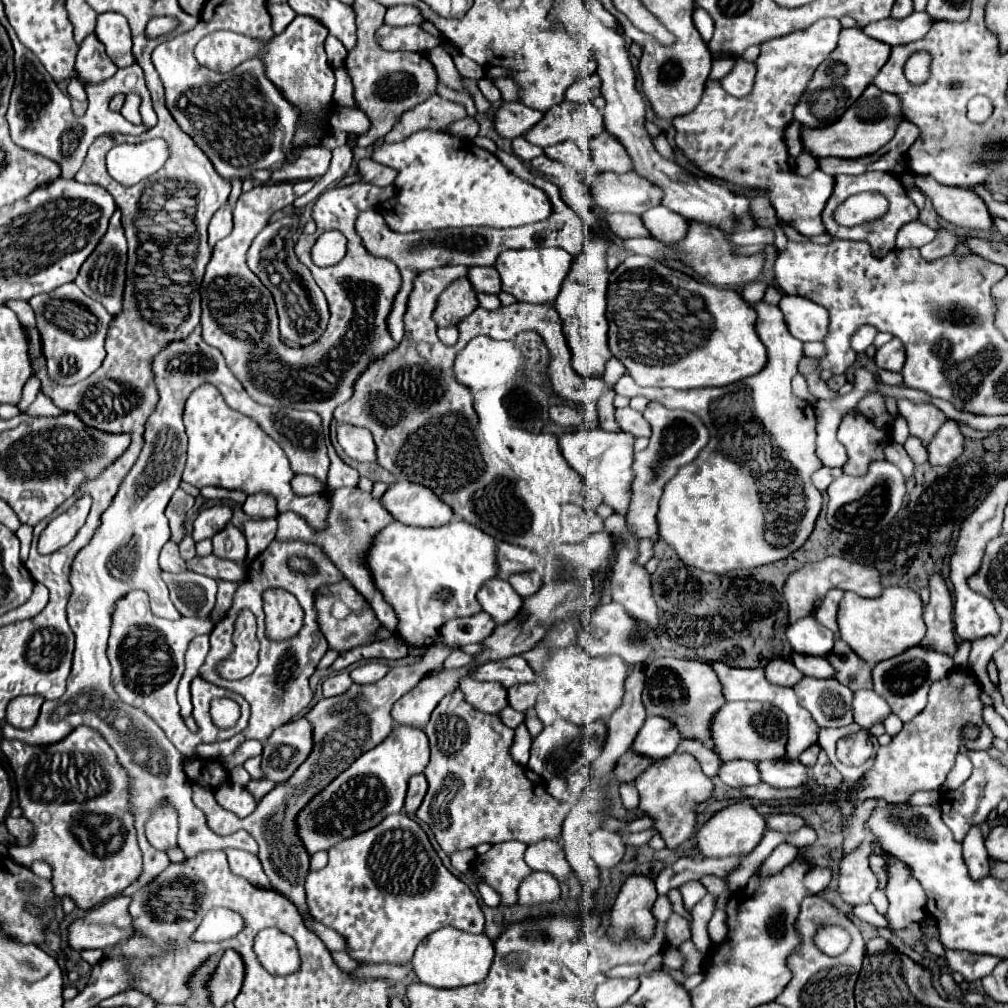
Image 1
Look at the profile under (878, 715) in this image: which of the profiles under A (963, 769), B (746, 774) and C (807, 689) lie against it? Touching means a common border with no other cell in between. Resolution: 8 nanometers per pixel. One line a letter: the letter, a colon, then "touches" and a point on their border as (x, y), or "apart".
A: apart
B: apart
C: touches (852, 707)

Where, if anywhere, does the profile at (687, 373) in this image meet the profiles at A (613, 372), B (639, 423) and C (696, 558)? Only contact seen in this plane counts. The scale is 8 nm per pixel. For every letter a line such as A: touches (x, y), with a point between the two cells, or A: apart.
A: touches (621, 362)
B: apart
C: touches (715, 386)

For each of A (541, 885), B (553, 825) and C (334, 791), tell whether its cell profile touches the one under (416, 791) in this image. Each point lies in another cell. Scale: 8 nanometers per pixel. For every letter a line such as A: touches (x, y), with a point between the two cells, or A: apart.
A: apart
B: touches (425, 793)
C: touches (407, 788)

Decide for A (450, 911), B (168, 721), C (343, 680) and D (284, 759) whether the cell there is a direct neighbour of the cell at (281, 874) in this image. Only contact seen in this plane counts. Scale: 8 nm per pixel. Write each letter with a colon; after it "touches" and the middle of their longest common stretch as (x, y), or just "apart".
A: touches (305, 894)
B: touches (203, 787)
C: touches (339, 694)
D: touches (300, 764)

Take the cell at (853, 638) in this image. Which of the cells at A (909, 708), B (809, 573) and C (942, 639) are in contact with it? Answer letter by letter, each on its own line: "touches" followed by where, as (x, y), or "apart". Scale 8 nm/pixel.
A: touches (898, 654)
B: touches (865, 596)
C: touches (924, 623)

